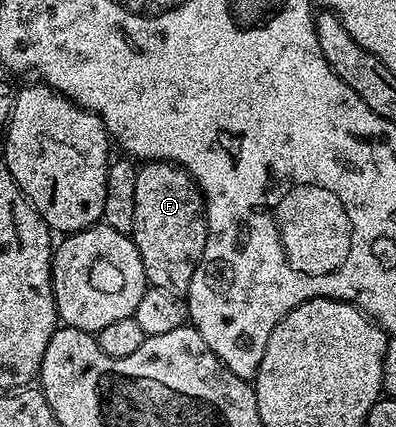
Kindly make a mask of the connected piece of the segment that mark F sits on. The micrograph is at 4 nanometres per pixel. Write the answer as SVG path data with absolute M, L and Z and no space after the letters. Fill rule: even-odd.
M147 161L137 169L135 227L131 236L143 259L146 282L159 291L188 298L197 261L207 243L207 223L205 198L186 169L171 161Z

